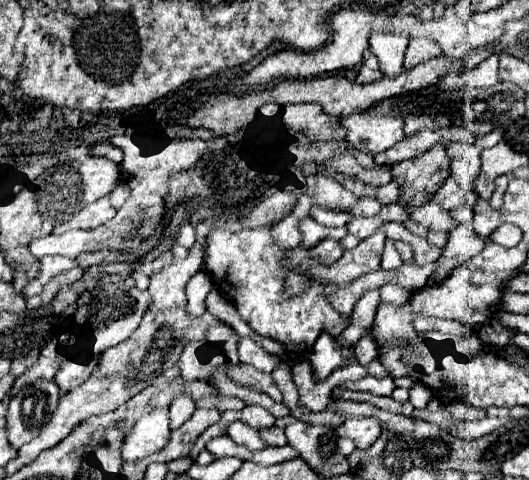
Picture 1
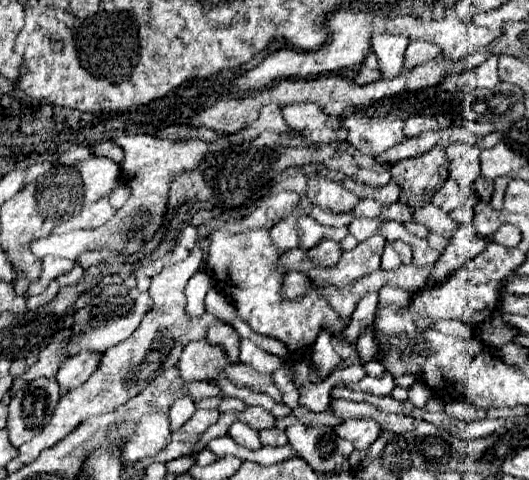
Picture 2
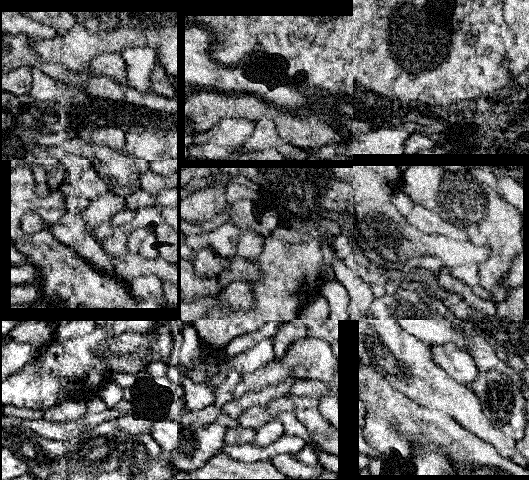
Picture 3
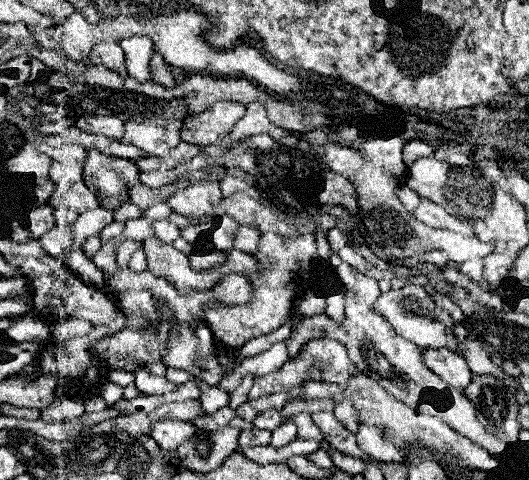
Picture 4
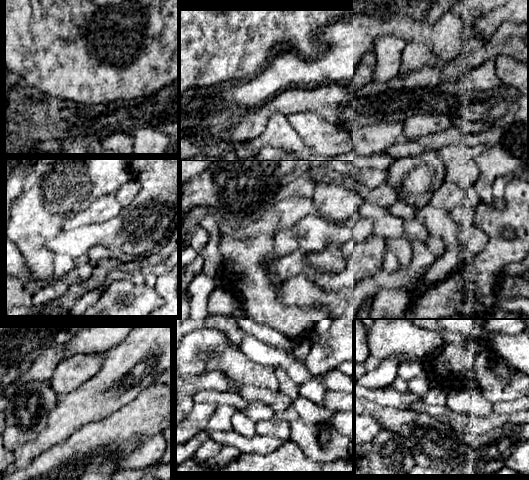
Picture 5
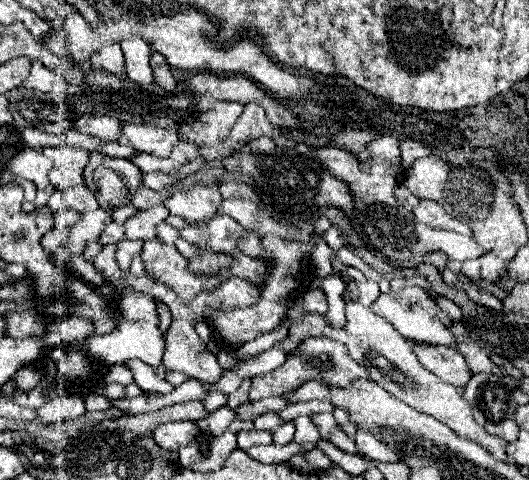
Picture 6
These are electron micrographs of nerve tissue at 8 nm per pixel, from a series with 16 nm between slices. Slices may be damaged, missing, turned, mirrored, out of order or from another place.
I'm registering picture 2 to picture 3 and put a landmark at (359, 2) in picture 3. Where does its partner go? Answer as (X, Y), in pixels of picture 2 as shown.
(169, 9)

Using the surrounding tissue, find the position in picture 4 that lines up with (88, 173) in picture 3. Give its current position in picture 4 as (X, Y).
(77, 185)

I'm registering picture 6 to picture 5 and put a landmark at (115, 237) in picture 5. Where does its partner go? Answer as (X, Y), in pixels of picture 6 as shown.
(419, 242)

